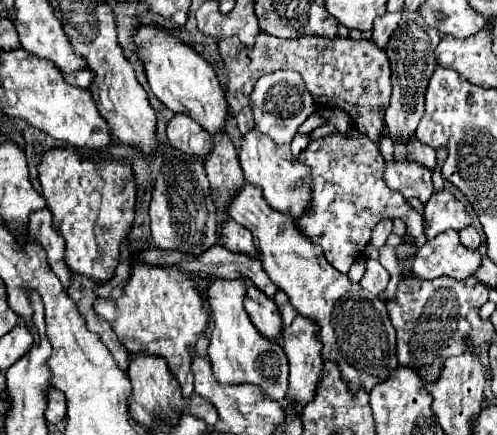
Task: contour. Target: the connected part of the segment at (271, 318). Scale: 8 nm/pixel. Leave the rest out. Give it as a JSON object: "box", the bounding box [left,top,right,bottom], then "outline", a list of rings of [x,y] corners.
{"box":[239,277,281,337],"outline":[[[247,277],[239,279],[245,289],[245,311],[249,313],[253,325],[257,325],[257,329],[261,333],[265,333],[265,337],[279,337],[281,335],[281,315],[277,313],[277,305],[265,297],[265,293],[261,293]]]}

